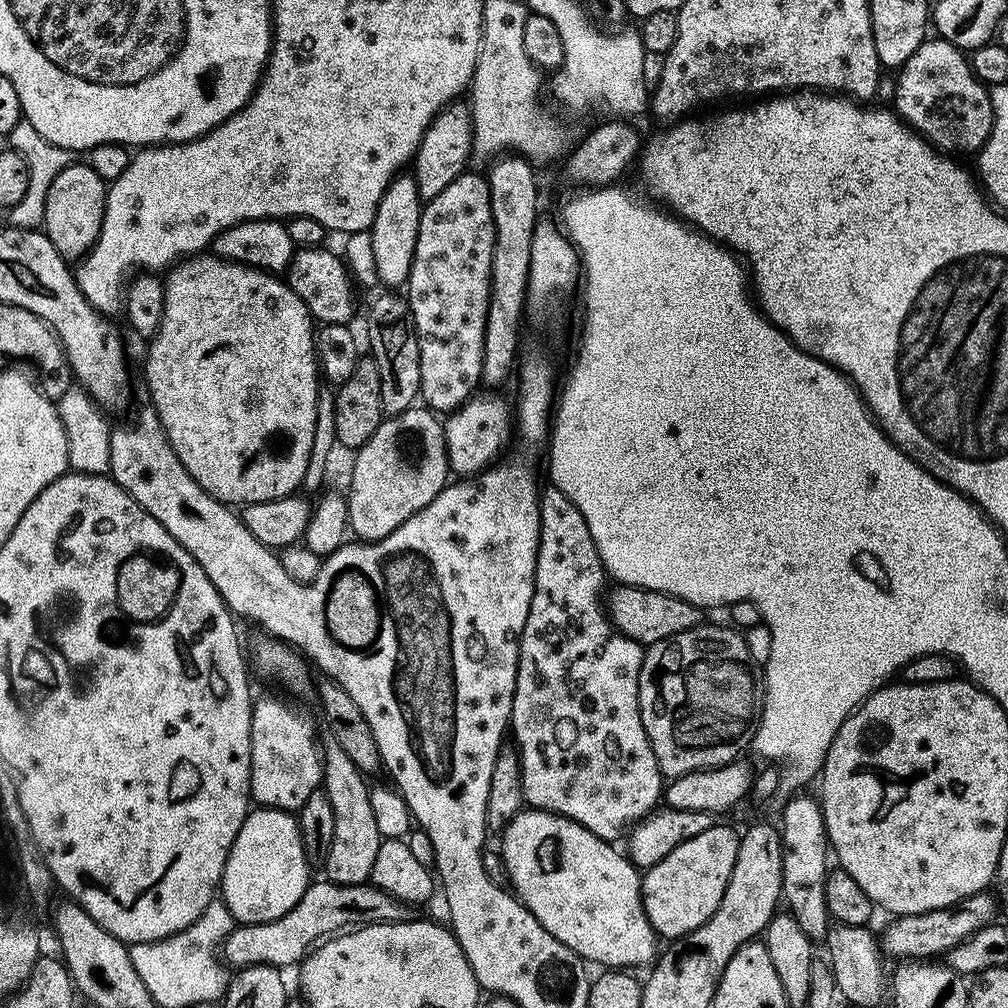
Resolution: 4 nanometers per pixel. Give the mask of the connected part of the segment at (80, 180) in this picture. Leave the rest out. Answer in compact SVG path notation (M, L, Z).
M72 162L62 169L46 194L45 216L42 231L60 251L65 260L72 262L87 256L92 243L98 238L104 220L106 181L98 178L87 162Z

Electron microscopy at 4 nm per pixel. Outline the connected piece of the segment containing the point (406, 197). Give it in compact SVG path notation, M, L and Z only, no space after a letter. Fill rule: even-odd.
M401 174L392 179L392 184L382 194L376 207L376 217L370 229L374 246L376 279L385 289L396 290L407 285L410 266L414 262L414 246L418 242L418 226L422 201L412 174Z

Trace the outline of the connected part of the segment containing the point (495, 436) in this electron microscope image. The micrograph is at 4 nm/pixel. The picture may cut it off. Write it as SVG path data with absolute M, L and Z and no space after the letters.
M484 390L451 413L443 425L448 467L457 477L468 478L501 459L500 451L507 446L508 439L514 436L514 412L500 394Z

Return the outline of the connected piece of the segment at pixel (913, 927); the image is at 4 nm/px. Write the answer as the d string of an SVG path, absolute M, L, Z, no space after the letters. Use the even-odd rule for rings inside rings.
M985 890L975 892L968 899L960 901L958 904L953 904L951 908L939 908L933 912L923 912L922 914L910 914L909 916L895 917L891 922L892 925L885 930L884 933L879 933L878 947L885 957L888 956L904 956L900 958L936 958L941 954L947 954L959 944L969 940L975 932L987 928L989 924L997 919L996 908L998 909L998 900L995 895L991 896L991 891Z

